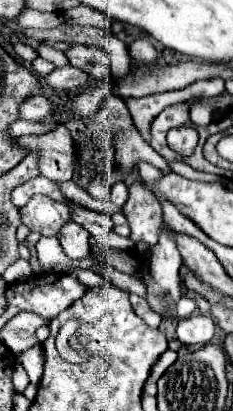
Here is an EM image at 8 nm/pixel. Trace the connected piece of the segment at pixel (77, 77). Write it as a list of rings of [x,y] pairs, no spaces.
[[[64,66],[64,68],[56,68],[54,72],[50,72],[46,76],[46,82],[50,88],[54,90],[76,90],[76,88],[82,88],[88,84],[88,74],[74,68],[74,66]]]

